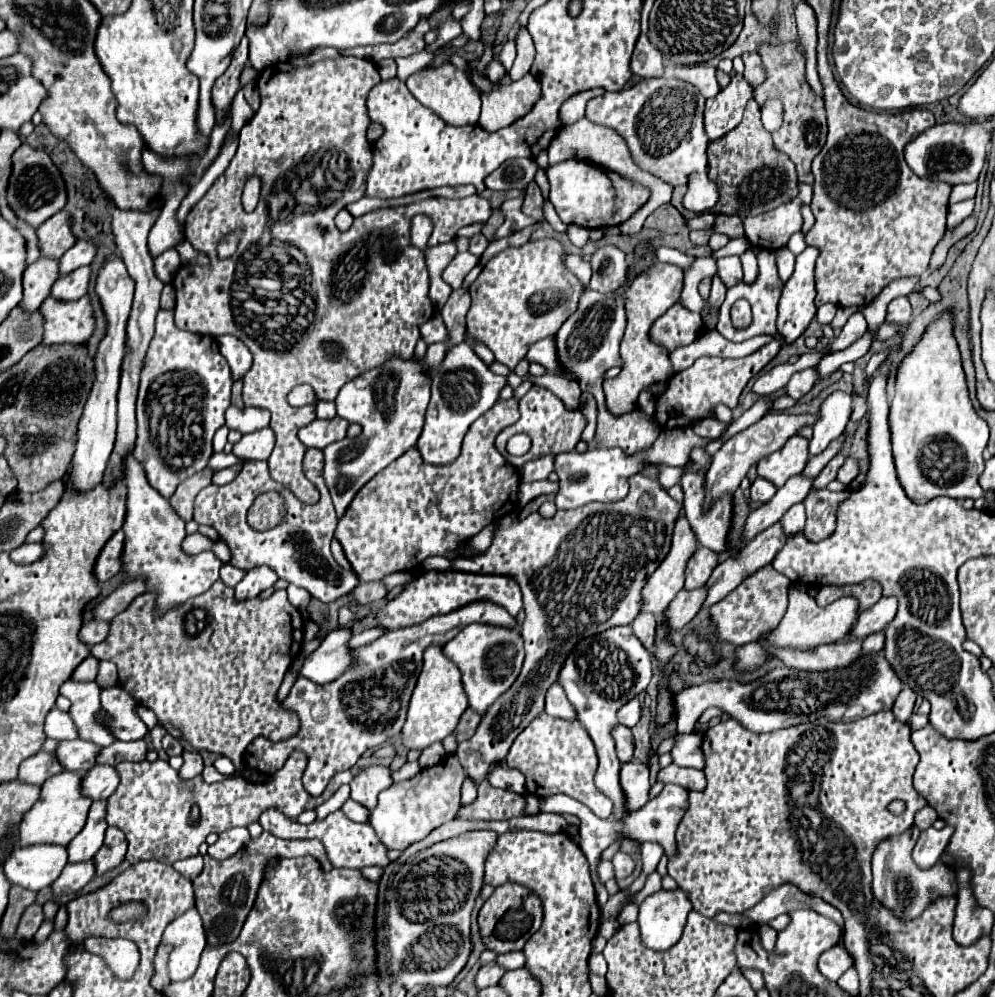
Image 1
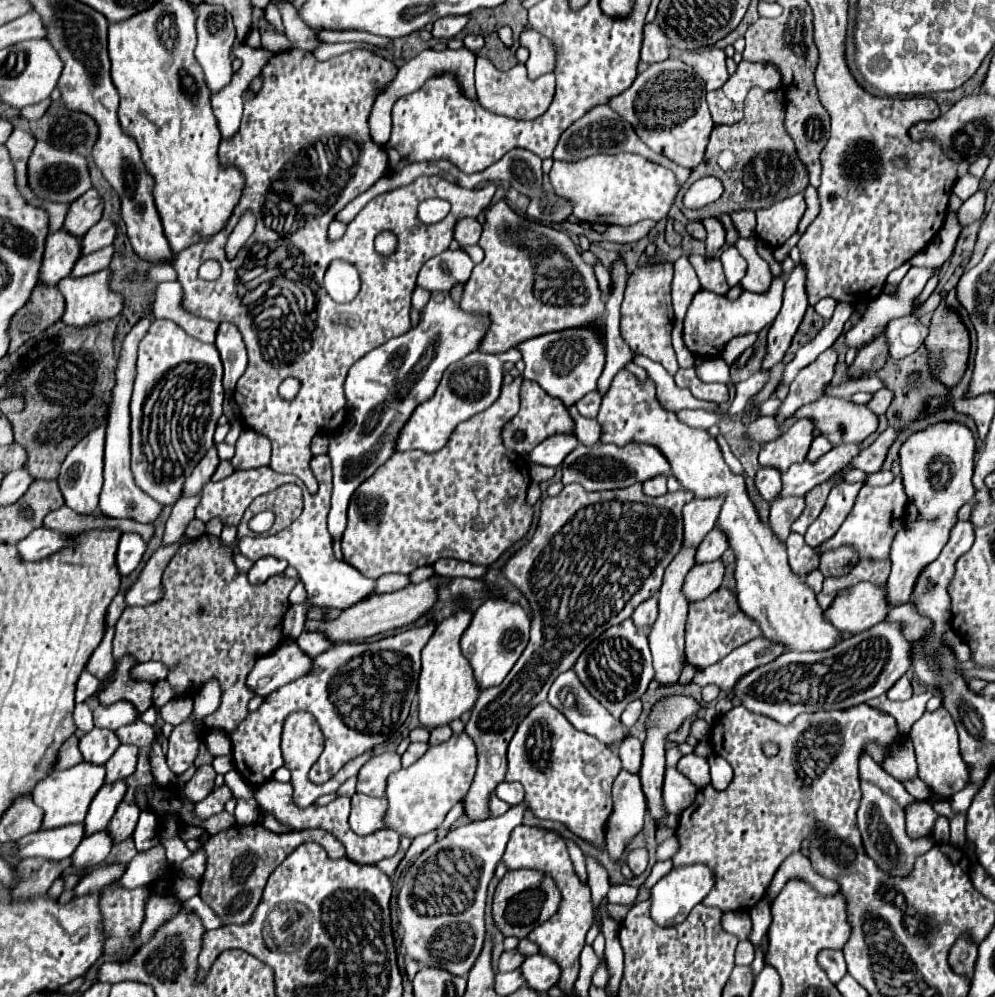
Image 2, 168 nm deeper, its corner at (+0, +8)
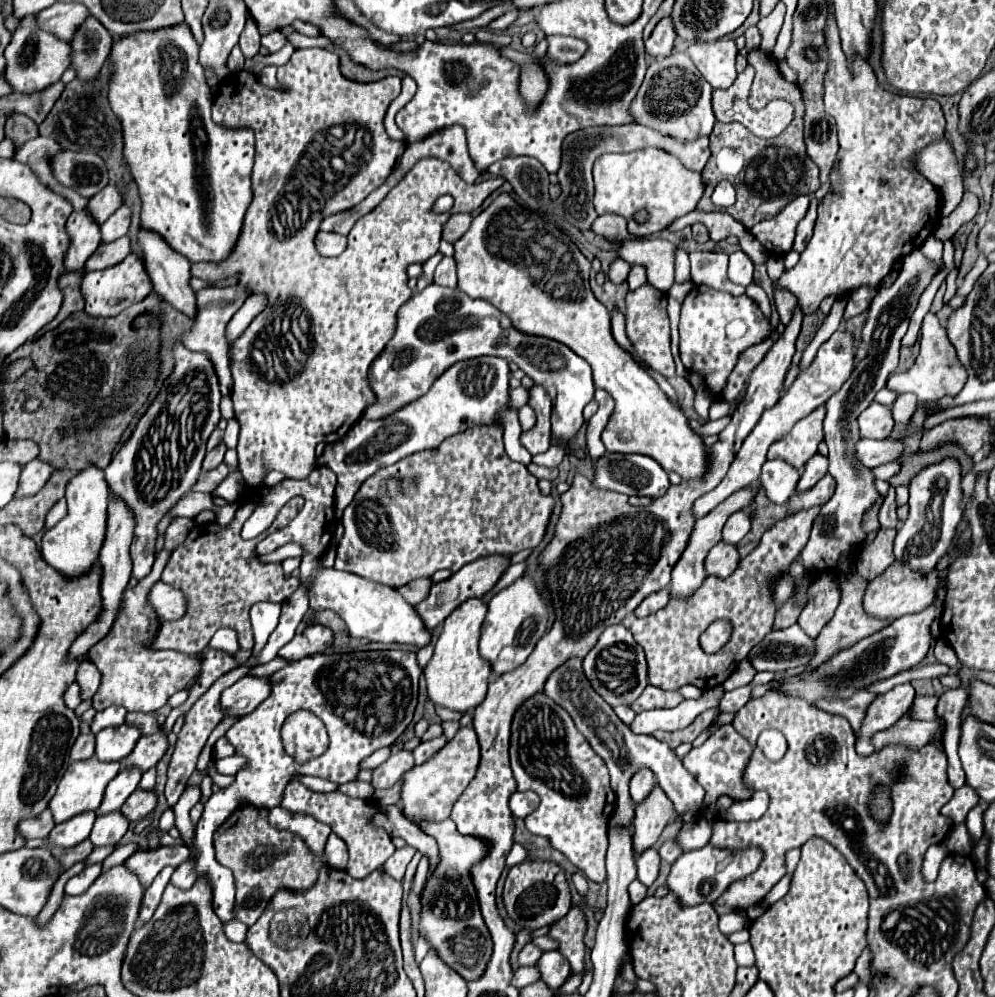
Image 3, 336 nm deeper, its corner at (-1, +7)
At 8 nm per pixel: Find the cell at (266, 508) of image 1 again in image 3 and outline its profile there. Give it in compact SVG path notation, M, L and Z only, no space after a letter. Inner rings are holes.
M299 495L289 499L285 507L279 511L273 525L267 529L267 533L262 533L251 541L245 541L241 537L241 527L253 513L251 503L245 503L237 509L237 515L229 527L221 527L217 523L195 525L189 531L185 543L171 553L161 575L165 577L167 585L183 591L187 599L187 611L181 619L163 621L159 625L155 639L151 641L151 649L173 649L185 655L199 655L207 647L209 639L217 629L231 627L237 631L241 651L251 651L249 609L259 601L283 603L299 587L299 579L285 575L279 563L259 563L255 555L255 545L267 535L287 527L291 519L297 517L303 503L305 501Z

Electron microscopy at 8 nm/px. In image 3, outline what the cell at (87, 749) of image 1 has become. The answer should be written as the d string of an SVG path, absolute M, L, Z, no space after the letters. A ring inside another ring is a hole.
M131 725L109 727L95 735L95 757L99 761L121 761L129 755L139 739L139 731Z

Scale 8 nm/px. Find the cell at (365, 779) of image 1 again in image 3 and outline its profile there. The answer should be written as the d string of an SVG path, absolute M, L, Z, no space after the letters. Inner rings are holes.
M399 751L399 753L391 755L385 763L381 763L379 767L373 769L373 779L371 779L373 789L393 787L403 777L403 771L409 771L413 765L415 765L415 761L409 751Z

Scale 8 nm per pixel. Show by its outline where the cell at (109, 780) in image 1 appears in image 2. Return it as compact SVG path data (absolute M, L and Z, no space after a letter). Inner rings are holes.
M122 744L114 756L104 764L106 766L106 782L124 780L134 774L134 766L138 762L138 746Z

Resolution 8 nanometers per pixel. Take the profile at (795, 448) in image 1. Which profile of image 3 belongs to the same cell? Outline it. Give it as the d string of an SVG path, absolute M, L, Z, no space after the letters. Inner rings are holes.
M819 407L811 415L799 419L789 435L769 447L767 459L781 459L791 463L795 469L801 469L811 455L817 453L817 445L823 439L823 419L825 407Z

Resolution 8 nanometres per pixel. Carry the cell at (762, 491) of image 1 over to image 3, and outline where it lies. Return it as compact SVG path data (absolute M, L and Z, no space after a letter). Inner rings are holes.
M765 461L761 471L761 487L773 503L785 503L797 487L799 471L785 461Z

